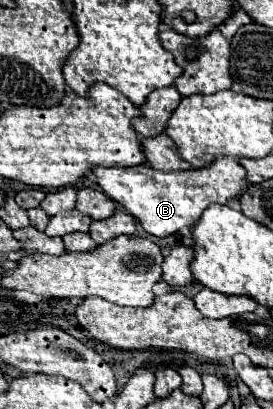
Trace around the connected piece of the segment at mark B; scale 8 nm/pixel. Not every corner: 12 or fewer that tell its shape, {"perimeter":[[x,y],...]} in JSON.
{"perimeter":[[235,157],[207,167],[93,165],[95,181],[157,237],[245,191]]}

